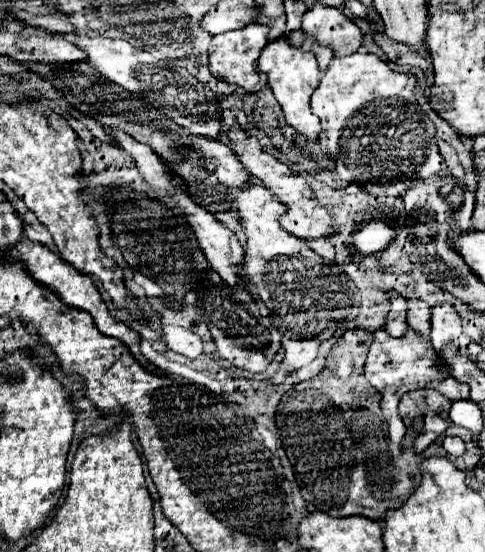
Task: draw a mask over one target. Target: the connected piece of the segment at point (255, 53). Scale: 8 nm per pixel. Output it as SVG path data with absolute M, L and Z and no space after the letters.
M252 23L252 25L246 25L242 29L212 37L210 73L226 83L232 83L232 85L246 89L248 93L260 91L266 85L266 77L258 69L258 57L260 57L266 43L268 43L268 25L260 25L260 23Z

